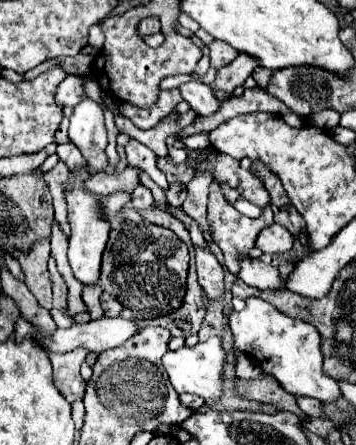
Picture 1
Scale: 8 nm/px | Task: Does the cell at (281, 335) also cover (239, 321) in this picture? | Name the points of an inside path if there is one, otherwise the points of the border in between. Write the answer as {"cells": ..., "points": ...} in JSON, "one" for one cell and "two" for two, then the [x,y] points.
{"cells":"one","points":[[262,335]]}

